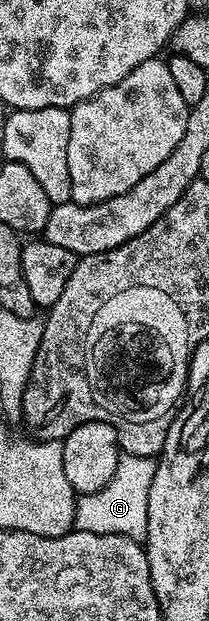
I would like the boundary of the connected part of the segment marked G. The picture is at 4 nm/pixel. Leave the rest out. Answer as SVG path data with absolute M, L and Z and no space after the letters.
M133 454L121 456L114 474L101 490L76 498L75 529L95 534L121 534L143 543L148 536L148 501L150 484L154 484L156 463L156 458Z

